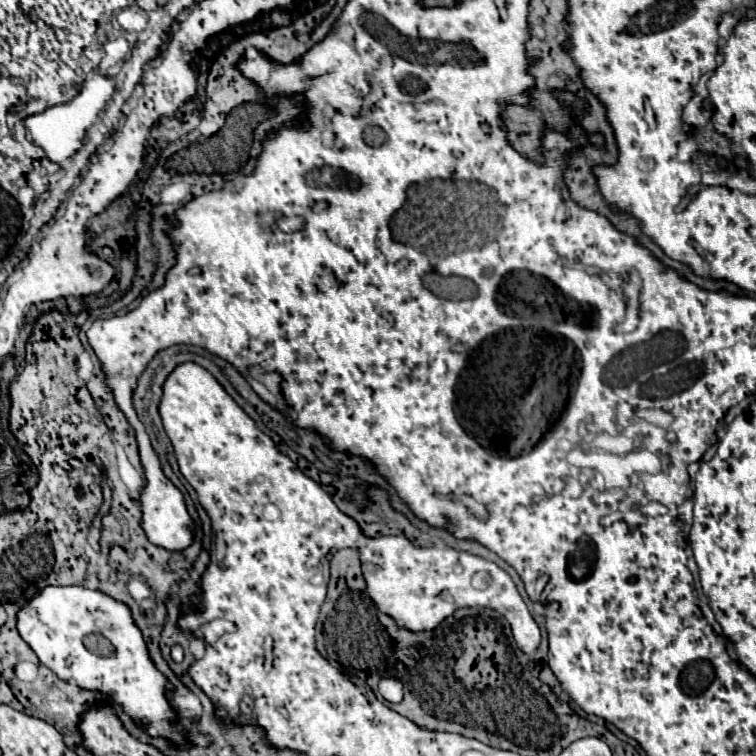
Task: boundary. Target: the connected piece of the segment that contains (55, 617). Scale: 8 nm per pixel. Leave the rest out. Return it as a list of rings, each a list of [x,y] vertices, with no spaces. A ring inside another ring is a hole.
[[[48,585],[44,589],[36,589],[30,601],[26,601],[26,605],[16,613],[16,629],[20,637],[30,645],[30,649],[38,655],[40,663],[52,669],[60,679],[82,689],[106,693],[118,705],[122,705],[122,709],[130,717],[142,721],[152,737],[164,735],[174,743],[188,747],[182,737],[184,727],[182,723],[174,725],[174,713],[164,695],[168,689],[172,689],[172,685],[166,683],[164,675],[150,661],[142,633],[134,625],[130,609],[124,603],[114,601],[106,593],[92,591],[80,585]],[[86,633],[104,635],[114,645],[114,653],[108,657],[98,657],[86,651],[82,643],[82,637]]]

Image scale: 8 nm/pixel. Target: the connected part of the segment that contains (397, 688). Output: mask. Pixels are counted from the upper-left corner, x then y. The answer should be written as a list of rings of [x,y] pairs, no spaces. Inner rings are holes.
[[[392,677],[382,679],[378,685],[378,691],[386,701],[402,701],[402,683],[392,679]]]

